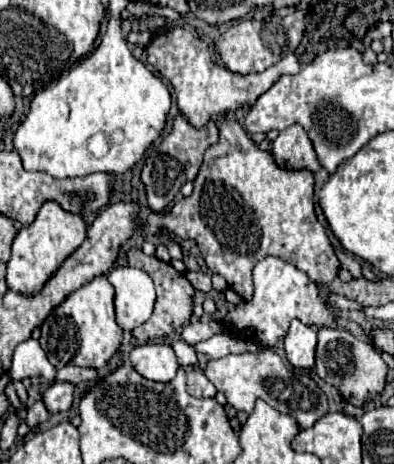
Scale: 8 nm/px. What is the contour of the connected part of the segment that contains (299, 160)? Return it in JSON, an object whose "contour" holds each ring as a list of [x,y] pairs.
{"contour":[[[299,124],[279,132],[277,140],[273,142],[271,154],[275,158],[275,164],[285,170],[317,172],[321,168],[313,144]]]}

